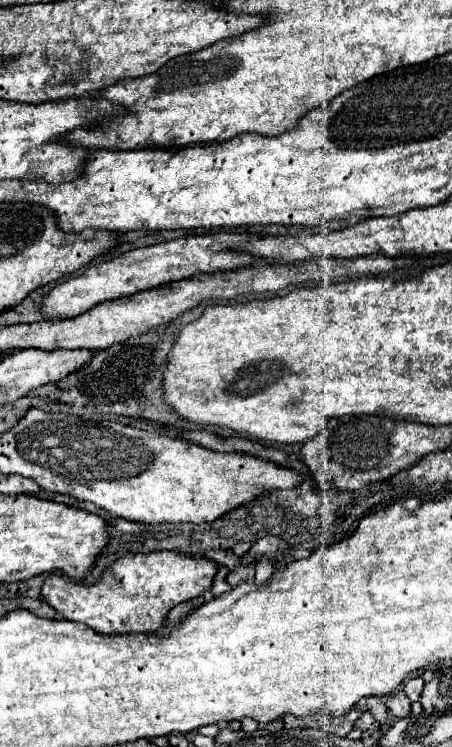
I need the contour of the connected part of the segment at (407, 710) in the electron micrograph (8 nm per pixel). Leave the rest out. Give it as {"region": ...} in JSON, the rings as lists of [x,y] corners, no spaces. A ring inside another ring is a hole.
{"region":[[[403,692],[391,696],[391,698],[387,700],[387,708],[389,708],[397,718],[407,718],[407,716],[411,716],[411,700],[409,700]]]}

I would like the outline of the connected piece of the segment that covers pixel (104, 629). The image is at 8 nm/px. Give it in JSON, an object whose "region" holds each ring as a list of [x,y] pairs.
{"region":[[[179,552],[127,554],[113,564],[97,584],[77,584],[59,574],[51,574],[43,584],[43,598],[63,620],[81,622],[99,634],[157,632],[169,610],[179,602],[193,600],[211,590],[217,564],[207,558],[191,558]]]}

